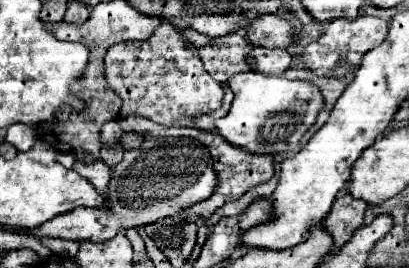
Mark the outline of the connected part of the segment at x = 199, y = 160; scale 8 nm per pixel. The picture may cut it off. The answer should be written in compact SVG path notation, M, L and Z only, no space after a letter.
M190 137L146 139L142 147L126 151L124 159L114 167L114 175L108 185L110 209L74 209L72 213L64 213L64 217L54 217L52 221L48 221L48 225L40 225L40 229L28 229L20 233L28 233L34 237L102 243L128 227L148 225L152 221L180 213L194 203L212 197L214 191L216 169L212 165L212 155L208 153L208 149L204 149L204 145L200 145L200 141Z

